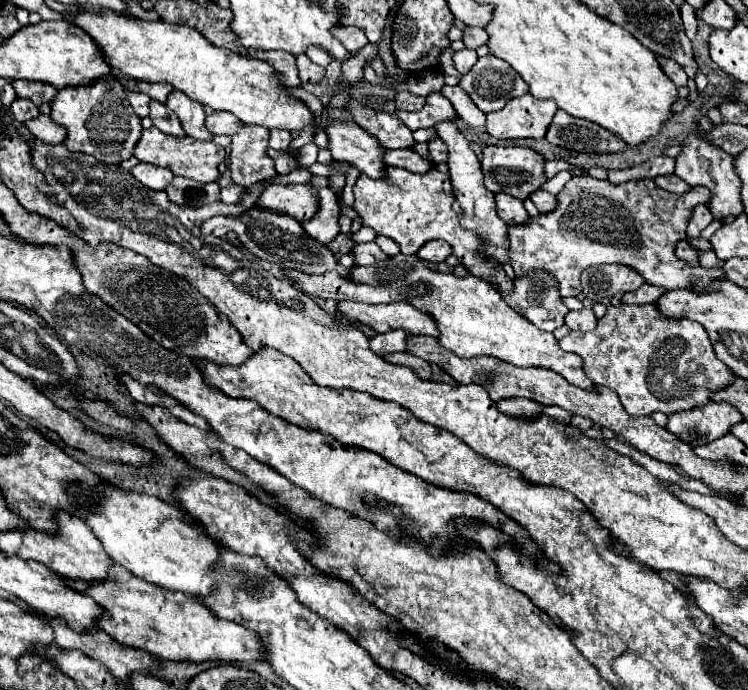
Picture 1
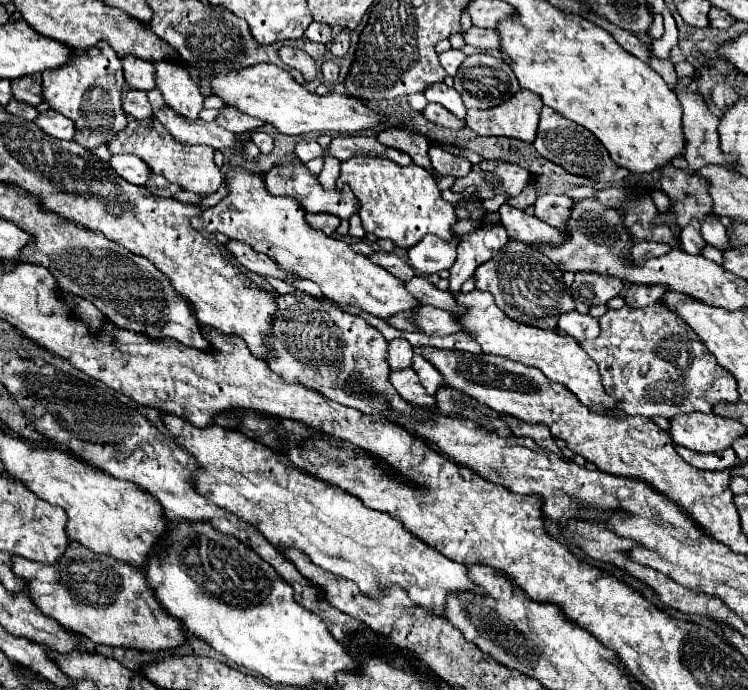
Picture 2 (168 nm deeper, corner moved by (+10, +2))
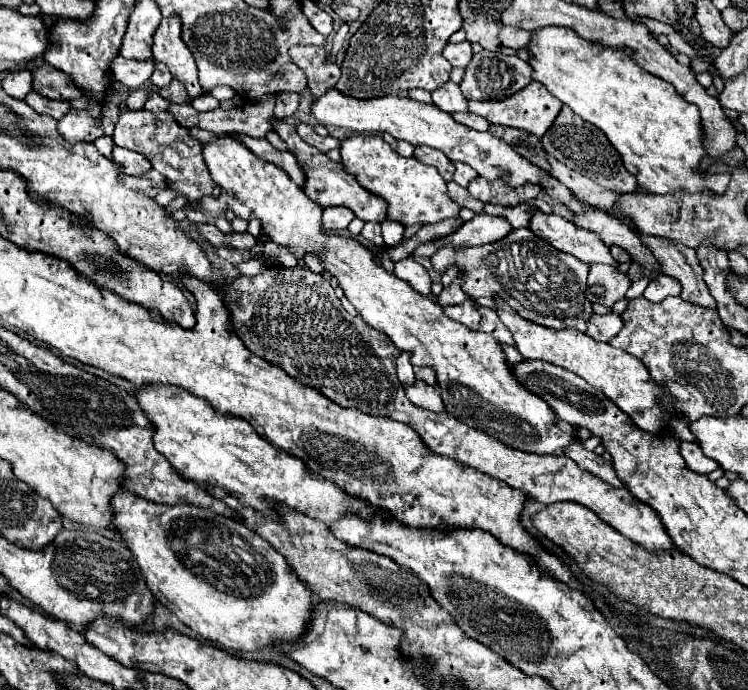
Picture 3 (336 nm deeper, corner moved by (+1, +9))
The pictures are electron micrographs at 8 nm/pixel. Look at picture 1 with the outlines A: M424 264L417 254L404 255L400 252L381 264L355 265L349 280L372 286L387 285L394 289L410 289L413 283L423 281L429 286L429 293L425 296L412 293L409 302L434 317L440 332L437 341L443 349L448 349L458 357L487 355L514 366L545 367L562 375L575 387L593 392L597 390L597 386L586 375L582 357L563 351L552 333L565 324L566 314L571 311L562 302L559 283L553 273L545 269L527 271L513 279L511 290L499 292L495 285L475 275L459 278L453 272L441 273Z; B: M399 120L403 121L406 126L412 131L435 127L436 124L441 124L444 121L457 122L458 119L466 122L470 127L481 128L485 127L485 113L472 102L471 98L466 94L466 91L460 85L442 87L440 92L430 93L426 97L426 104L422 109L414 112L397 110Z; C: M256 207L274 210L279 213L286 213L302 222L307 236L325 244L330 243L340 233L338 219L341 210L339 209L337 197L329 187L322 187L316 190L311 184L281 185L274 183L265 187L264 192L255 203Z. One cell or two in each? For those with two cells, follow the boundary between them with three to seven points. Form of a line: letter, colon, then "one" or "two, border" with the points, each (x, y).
A: two, border (501, 292), (500, 296), (503, 300), (530, 323), (551, 333)
B: two, border (438, 92), (452, 105), (459, 118)
C: two, border (319, 190), (318, 210), (310, 218), (302, 222)

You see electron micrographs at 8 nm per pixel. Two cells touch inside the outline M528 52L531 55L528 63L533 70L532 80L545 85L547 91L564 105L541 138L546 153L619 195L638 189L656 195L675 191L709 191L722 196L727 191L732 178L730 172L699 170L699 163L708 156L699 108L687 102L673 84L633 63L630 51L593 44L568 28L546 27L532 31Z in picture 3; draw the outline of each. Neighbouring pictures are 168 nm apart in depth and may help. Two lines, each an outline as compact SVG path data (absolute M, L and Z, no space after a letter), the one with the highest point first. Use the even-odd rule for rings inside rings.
M546 27L532 31L528 52L531 55L528 63L533 70L532 80L541 82L563 105L567 105L582 120L590 122L605 133L611 145L619 152L625 169L636 178L638 189L656 195L675 191L709 191L715 196L722 196L727 191L732 178L730 172L699 170L699 163L708 156L699 108L687 102L673 84L633 63L630 51L593 44L581 39L574 30L568 28Z
M567 105L561 108L549 130L543 134L541 143L544 151L559 162L615 194L625 195L638 191L636 178L625 169L619 152L611 145L605 133L590 122L582 120Z

